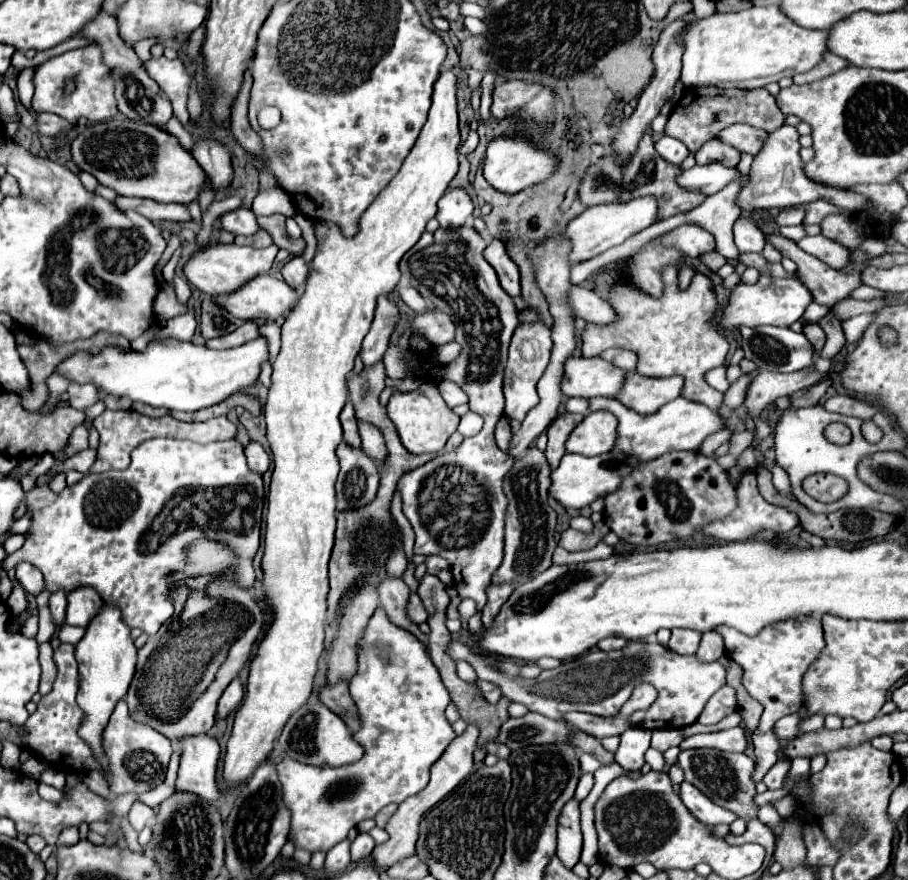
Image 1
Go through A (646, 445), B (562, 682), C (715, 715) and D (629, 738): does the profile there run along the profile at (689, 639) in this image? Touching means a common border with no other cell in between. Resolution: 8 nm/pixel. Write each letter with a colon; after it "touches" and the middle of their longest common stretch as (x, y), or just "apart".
A: apart
B: touches (677, 653)
C: apart
D: apart

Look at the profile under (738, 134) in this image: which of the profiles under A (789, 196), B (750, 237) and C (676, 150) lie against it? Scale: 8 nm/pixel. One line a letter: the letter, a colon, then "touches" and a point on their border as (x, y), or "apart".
A: touches (762, 145)
B: apart
C: apart

